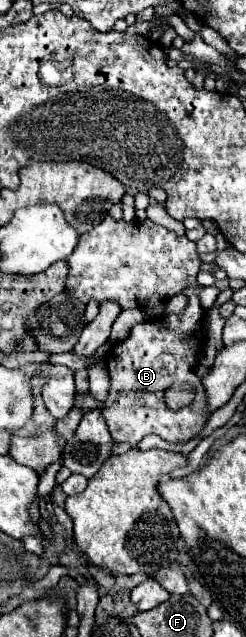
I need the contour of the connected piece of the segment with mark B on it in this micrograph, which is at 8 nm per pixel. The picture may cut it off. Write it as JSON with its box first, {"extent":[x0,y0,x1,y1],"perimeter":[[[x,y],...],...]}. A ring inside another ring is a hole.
{"extent":[102,284,212,446],"perimeter":[[[200,284],[184,288],[188,298],[186,308],[180,314],[166,314],[162,318],[146,320],[130,330],[130,336],[118,342],[106,356],[106,368],[110,374],[110,390],[104,400],[102,416],[110,428],[114,442],[128,442],[136,446],[144,436],[156,434],[172,444],[184,444],[198,436],[206,426],[212,410],[208,408],[208,394],[196,376],[196,364],[206,344],[204,316],[198,290]],[[174,382],[190,382],[196,388],[196,398],[188,408],[172,412],[164,402],[164,390]]]}

